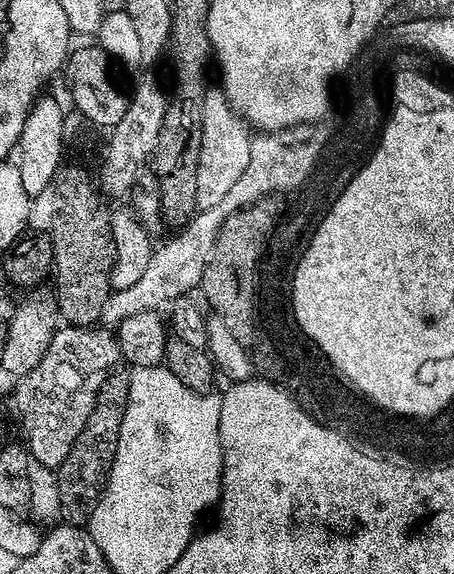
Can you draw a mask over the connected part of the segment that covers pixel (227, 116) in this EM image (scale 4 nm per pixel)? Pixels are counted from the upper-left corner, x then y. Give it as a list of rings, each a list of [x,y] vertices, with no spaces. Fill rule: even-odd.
[[[219,87],[205,88],[202,99],[202,148],[198,150],[198,191],[196,192],[196,204],[200,209],[214,207],[214,203],[219,203],[226,195],[226,191],[230,191],[230,187],[238,183],[242,171],[246,171],[246,166],[250,163],[252,140],[249,126],[226,99],[224,90]]]

